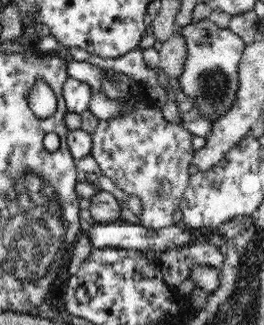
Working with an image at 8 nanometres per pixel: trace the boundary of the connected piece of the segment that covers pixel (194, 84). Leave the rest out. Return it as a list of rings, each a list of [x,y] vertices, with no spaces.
[[[209,18],[177,27],[177,33],[186,39],[188,47],[186,63],[176,81],[177,86],[195,101],[201,115],[207,115],[212,124],[234,105],[239,80],[238,66],[246,44],[235,32],[219,27]]]

